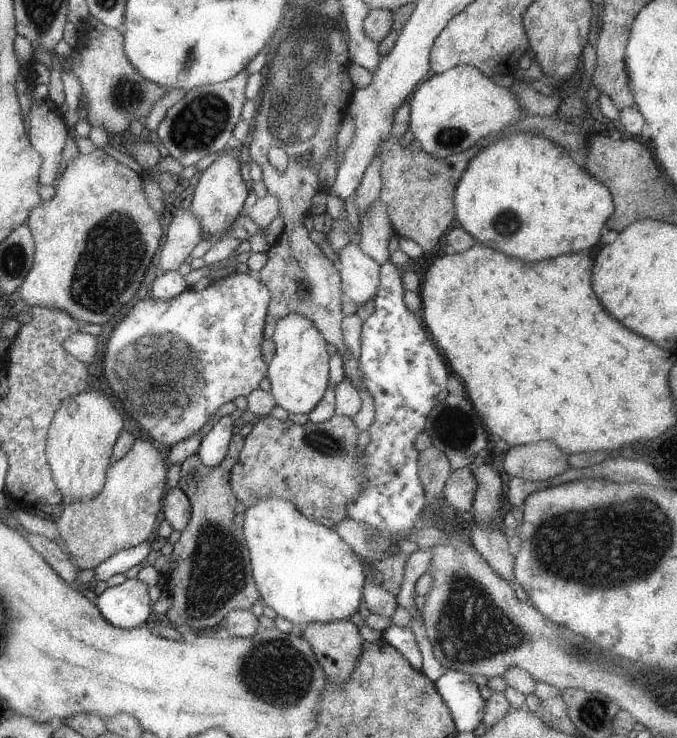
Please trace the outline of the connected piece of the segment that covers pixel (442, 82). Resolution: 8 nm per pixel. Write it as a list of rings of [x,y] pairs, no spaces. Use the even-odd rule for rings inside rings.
[[[457,65],[442,73],[430,73],[409,95],[407,126],[419,146],[435,158],[445,158],[473,146],[480,138],[523,116],[517,96],[498,86],[475,67]],[[520,116],[520,117],[519,117]]]

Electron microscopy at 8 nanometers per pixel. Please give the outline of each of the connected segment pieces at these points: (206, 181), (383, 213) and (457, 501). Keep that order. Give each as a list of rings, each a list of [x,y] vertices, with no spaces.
[[[235,147],[229,152],[223,152],[203,170],[193,191],[188,210],[197,218],[201,226],[201,239],[209,240],[219,236],[230,228],[237,215],[246,209],[243,200],[247,196],[245,181],[239,172],[241,160],[244,158],[241,147]]]
[[[375,200],[358,217],[361,235],[358,243],[359,248],[363,250],[363,254],[367,254],[377,264],[383,264],[389,258],[387,253],[389,236],[394,235],[387,208],[385,208],[383,202]]]
[[[461,467],[450,471],[440,496],[451,508],[470,512],[476,490],[477,482],[471,470],[469,467]]]

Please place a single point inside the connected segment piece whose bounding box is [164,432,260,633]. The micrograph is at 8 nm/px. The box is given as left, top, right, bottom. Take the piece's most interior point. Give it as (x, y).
(211, 570)

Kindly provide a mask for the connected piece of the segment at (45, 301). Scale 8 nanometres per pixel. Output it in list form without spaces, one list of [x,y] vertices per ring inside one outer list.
[[[99,148],[90,154],[78,153],[66,164],[65,170],[53,182],[53,196],[29,210],[25,223],[34,242],[33,260],[15,295],[27,307],[55,306],[55,310],[68,312],[69,316],[85,324],[103,324],[125,302],[129,302],[139,288],[139,282],[143,280],[145,269],[163,233],[159,216],[147,204],[143,180],[128,166],[118,163]]]

